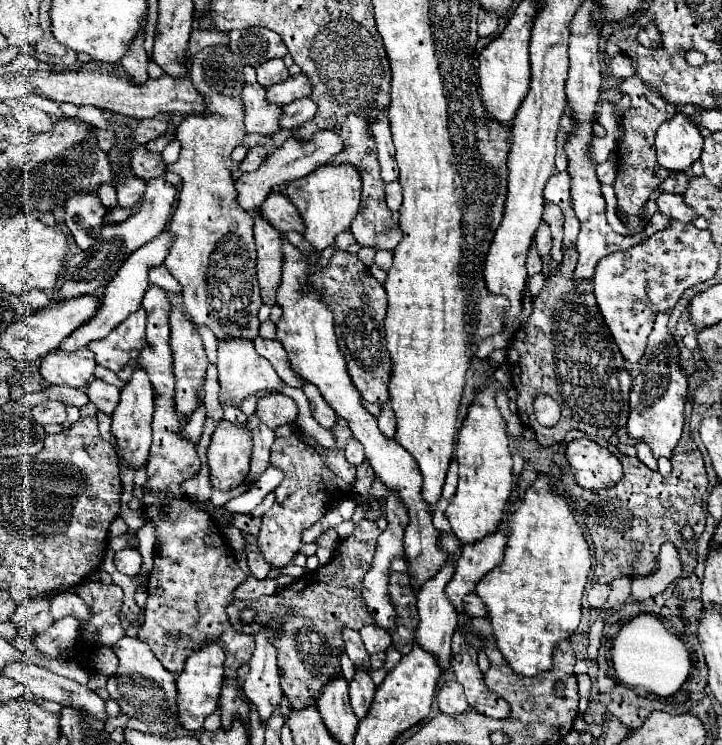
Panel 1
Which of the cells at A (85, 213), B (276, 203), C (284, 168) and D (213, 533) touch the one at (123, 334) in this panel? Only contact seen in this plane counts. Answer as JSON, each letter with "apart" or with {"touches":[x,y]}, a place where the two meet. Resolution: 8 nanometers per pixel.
{"A":"apart","B":"apart","C":"apart","D":{"touches":[145,332]}}

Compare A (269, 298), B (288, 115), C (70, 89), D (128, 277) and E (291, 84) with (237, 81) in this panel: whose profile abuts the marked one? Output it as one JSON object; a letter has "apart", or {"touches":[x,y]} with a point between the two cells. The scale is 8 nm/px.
{"A":{"touches":[256,258]},"B":"apart","C":{"touches":[201,95]},"D":{"touches":[170,244]},"E":"apart"}

